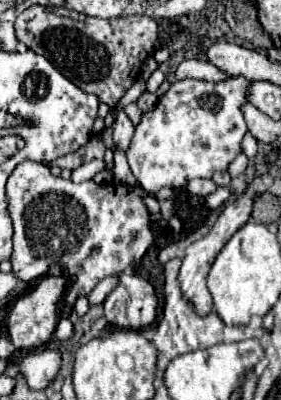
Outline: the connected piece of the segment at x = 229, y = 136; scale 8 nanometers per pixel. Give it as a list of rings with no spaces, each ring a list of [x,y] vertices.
[[[231,77],[219,83],[197,79],[175,81],[157,101],[155,109],[143,113],[127,149],[129,167],[139,185],[149,193],[157,193],[163,187],[179,189],[191,179],[225,171],[241,153],[241,139],[247,131],[241,113],[241,105],[247,103],[245,85],[249,85],[245,77]]]

